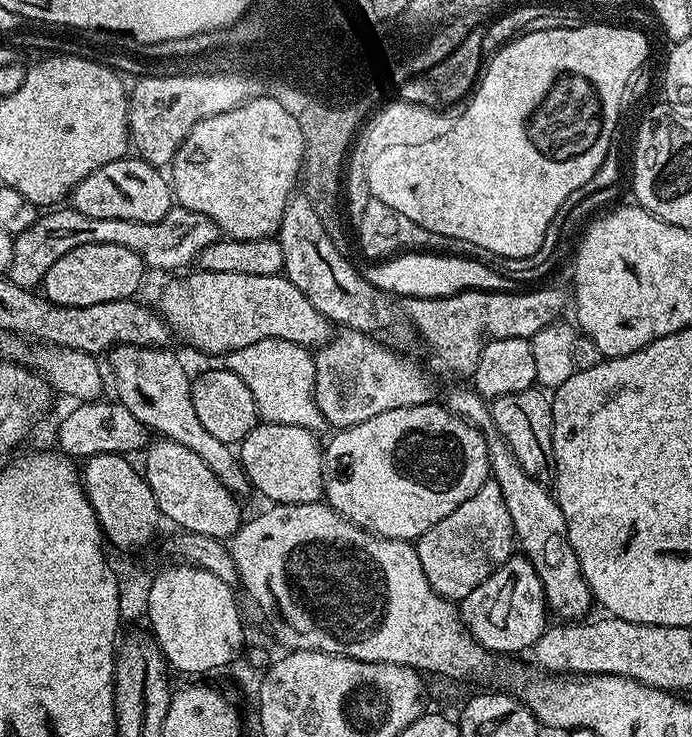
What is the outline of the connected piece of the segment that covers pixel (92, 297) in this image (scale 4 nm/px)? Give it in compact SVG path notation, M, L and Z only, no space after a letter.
M94 242L86 246L74 246L50 270L46 270L42 285L44 299L58 306L94 306L98 302L131 300L145 283L146 269L142 258L126 246L114 246L110 242Z

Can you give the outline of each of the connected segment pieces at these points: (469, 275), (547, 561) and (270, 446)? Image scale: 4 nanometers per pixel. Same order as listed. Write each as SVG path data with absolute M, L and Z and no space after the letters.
M429 252L399 253L383 261L363 265L361 272L370 284L380 291L393 297L404 296L403 299L406 300L436 299L463 291L513 291L516 286L513 277L495 272L492 268L472 259Z
M489 439L488 466L491 479L498 482L502 498L506 498L506 510L510 513L519 551L527 556L542 582L547 607L555 615L557 612L564 622L576 622L587 617L588 607L594 604L592 591L578 562L578 554L574 554L574 546L570 546L568 527L555 495L549 489L547 492L541 481L522 470L518 458L514 458L514 450L510 450L505 440Z
M257 423L238 445L238 459L253 489L257 493L261 492L272 504L317 503L324 491L324 453L321 441L316 441L316 436L317 433L313 429L302 426Z

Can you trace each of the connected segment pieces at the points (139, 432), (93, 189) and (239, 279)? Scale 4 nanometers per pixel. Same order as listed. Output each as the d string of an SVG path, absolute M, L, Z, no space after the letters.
M101 398L97 401L83 401L73 408L75 409L61 420L56 432L56 446L63 455L70 458L78 456L77 459L80 460L98 453L128 456L132 452L141 453L150 443L147 428L118 400L110 402L108 398Z
M139 158L106 162L106 166L94 170L94 174L82 178L82 182L78 182L78 186L70 193L70 207L78 210L78 214L86 214L86 218L122 218L126 222L146 222L149 224L166 218L166 214L173 206L174 197L169 177L161 169L155 168L152 164Z
M192 271L187 273L189 276L185 280L172 280L168 288L166 284L158 300L158 308L169 329L175 335L177 332L190 347L197 348L200 352L209 352L210 355L220 358L234 350L242 350L242 346L250 346L250 342L262 342L262 338L282 338L286 342L301 344L302 347L312 350L333 335L334 328L329 320L321 312L314 310L306 294L302 294L302 290L298 290L298 286L294 286L294 282L290 282L283 274L259 276Z

